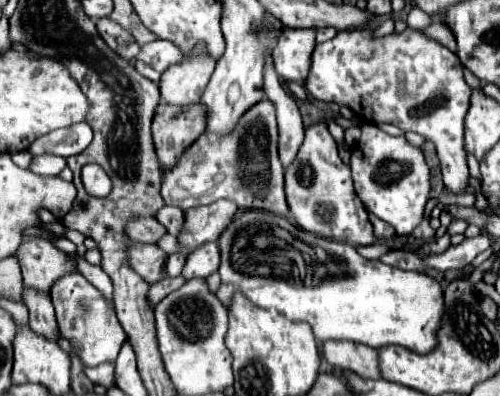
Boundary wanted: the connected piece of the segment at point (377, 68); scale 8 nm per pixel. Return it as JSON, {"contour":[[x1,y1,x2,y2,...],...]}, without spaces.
{"contour":[[368,27,338,31,334,39,318,43,310,55,310,73,304,81,306,89,318,101,332,101,346,105,360,121,392,123,404,131,414,131,432,141,438,151,444,185,452,193,462,193,468,185,468,165,464,151,464,117,470,107,470,87,462,75,460,59,438,41,426,37,422,31,404,29,402,33,390,33,386,37,374,37]]}

